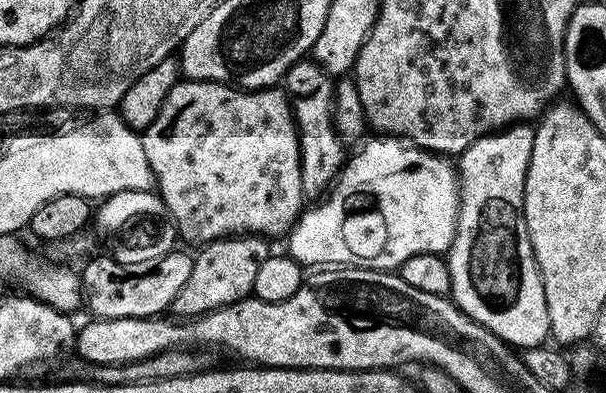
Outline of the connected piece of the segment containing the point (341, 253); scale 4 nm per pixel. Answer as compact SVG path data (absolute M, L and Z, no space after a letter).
M388 134L374 135L374 140L366 139L360 145L361 149L357 153L350 155L345 163L341 165L341 173L337 179L333 181L328 192L324 197L316 201L317 208L306 207L302 211L301 217L297 219L297 225L287 233L287 241L289 240L288 255L292 256L298 264L308 266L308 264L317 264L313 266L348 266L350 268L374 268L380 272L388 272L390 270L400 269L403 262L407 262L407 258L415 258L415 254L423 254L424 252L435 252L438 254L448 253L451 242L455 238L455 230L457 229L457 207L461 204L461 190L459 187L459 176L453 168L448 164L444 155L436 152L428 152L425 148L419 148L416 144L400 137Z

